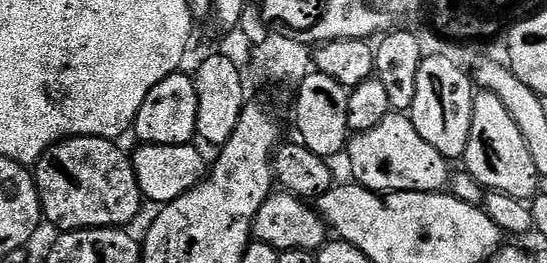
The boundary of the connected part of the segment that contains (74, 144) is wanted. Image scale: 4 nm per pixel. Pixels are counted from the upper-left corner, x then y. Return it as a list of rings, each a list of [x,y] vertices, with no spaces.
[[[66,137],[50,145],[48,151],[37,158],[33,167],[34,181],[41,196],[41,212],[48,224],[59,231],[108,229],[128,226],[128,221],[136,219],[137,212],[143,206],[143,198],[130,154],[124,153],[117,144],[116,140],[107,137]]]

